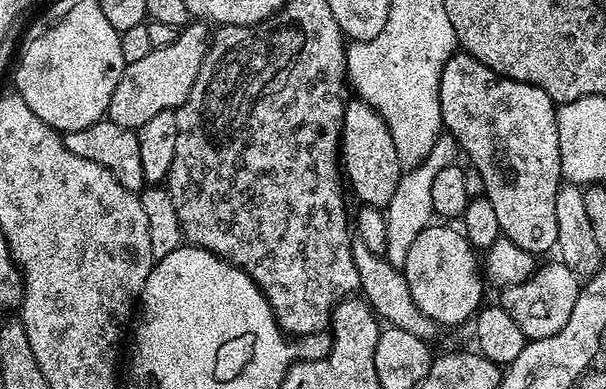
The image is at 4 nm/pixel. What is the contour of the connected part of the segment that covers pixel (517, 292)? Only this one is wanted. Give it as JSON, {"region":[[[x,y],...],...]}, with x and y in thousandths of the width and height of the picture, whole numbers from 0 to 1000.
{"region":[[[913,668],[906,684],[893,681],[884,702],[876,704],[858,730],[830,738],[823,748],[822,781],[861,843],[866,871],[876,874],[894,864],[914,864],[927,853],[934,823],[941,823],[941,799],[947,792],[947,771],[954,771],[960,725],[929,674]]]}

